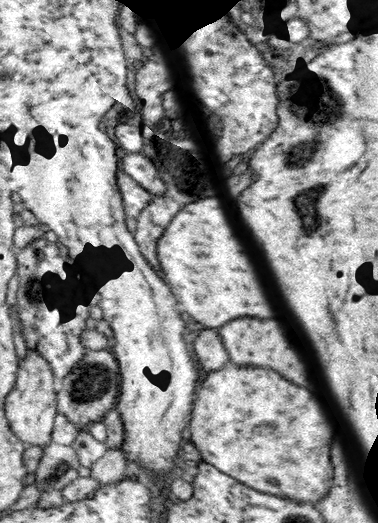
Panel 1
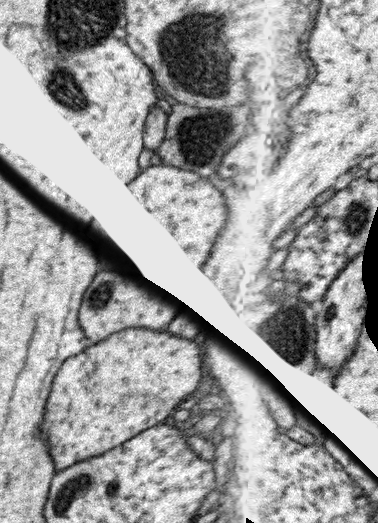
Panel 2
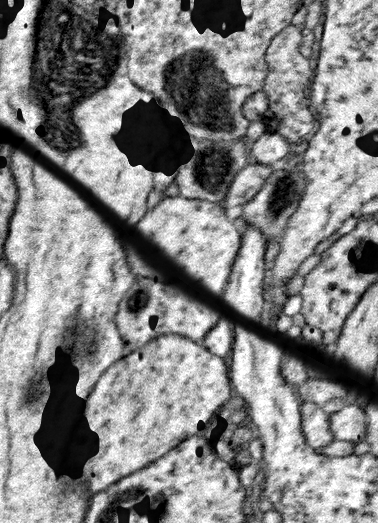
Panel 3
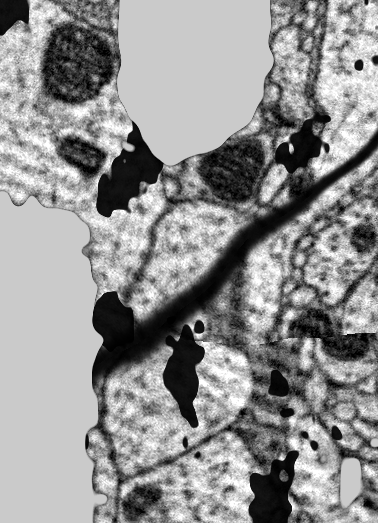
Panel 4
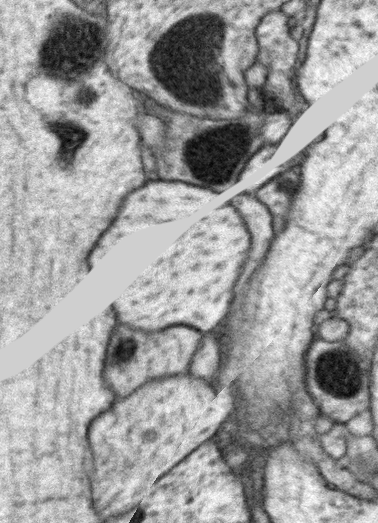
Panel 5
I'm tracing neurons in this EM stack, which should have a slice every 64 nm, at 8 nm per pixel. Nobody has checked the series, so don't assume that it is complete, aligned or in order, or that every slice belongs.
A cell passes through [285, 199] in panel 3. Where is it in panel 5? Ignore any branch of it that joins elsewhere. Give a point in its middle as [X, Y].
[275, 195]

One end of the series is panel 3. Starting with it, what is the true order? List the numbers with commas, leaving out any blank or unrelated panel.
3, 2, 4, 5, 1

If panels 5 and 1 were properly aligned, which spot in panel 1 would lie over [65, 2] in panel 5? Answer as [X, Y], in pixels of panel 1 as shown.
[325, 55]

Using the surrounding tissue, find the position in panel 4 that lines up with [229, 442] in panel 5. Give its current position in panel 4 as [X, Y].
[252, 429]

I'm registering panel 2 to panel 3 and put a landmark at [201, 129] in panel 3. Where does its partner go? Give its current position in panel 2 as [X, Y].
[195, 98]

